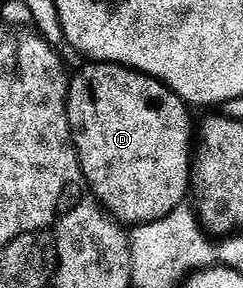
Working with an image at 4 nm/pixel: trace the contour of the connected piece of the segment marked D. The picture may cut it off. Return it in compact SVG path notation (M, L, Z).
M86 62L78 73L73 73L66 105L82 172L103 209L115 220L126 226L148 224L164 219L183 207L185 200L182 199L186 192L188 196L192 188L190 131L193 128L195 131L196 124L190 121L191 109L178 93L162 81L144 72L136 72L133 68Z

